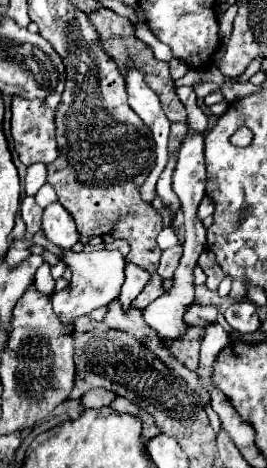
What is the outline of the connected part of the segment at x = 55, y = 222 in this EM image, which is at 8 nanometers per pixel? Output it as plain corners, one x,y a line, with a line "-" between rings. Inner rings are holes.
52,203
44,209
42,229
46,237
58,247
72,247
78,241
76,223
60,203

